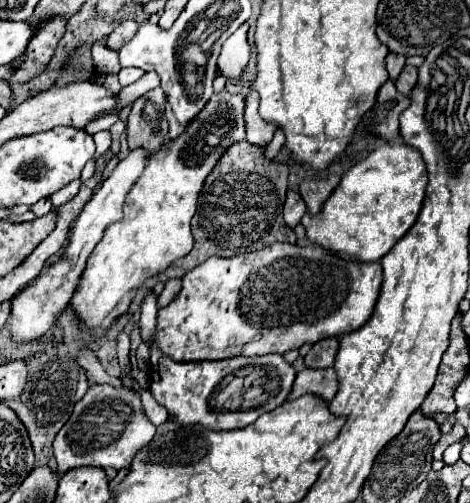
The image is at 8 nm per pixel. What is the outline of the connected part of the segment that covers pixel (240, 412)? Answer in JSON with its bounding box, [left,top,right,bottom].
[140,293,294,429]

